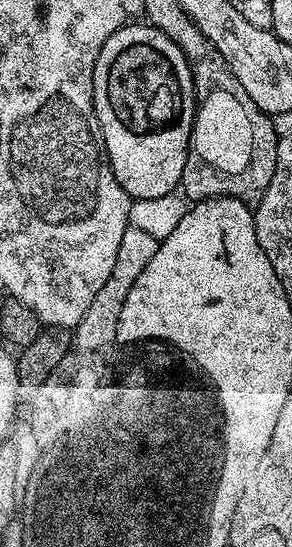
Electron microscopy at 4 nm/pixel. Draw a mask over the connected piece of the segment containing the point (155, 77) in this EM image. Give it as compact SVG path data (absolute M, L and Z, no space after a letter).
M130 21L121 27L108 41L104 41L104 49L100 49L100 57L96 57L96 69L94 70L94 108L98 124L102 130L102 140L106 146L106 156L110 162L112 173L116 181L124 189L124 193L130 195L131 200L147 199L148 197L164 197L171 194L181 184L182 174L186 158L190 152L190 130L194 128L194 113L196 110L196 88L194 85L194 74L190 68L190 63L186 60L186 54L160 29L150 26L145 21Z

